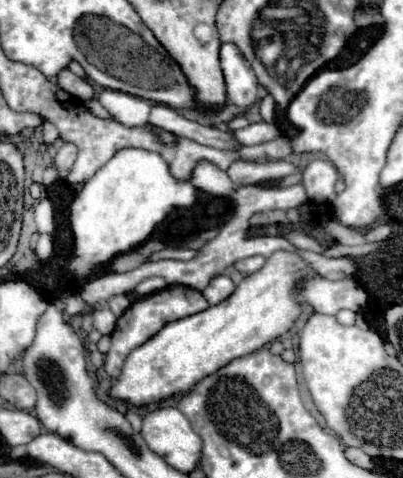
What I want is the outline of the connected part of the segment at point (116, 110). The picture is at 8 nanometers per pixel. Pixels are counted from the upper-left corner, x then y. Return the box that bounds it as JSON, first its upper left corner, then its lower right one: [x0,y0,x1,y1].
[97,89,149,127]

